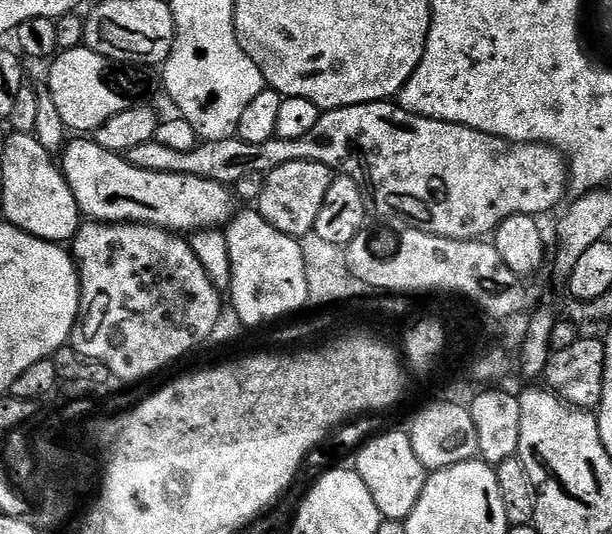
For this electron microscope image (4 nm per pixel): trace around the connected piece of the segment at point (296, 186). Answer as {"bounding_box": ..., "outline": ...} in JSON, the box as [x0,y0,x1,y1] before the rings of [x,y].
{"bounding_box":[256,161,335,239],"outline":[[[283,161],[273,166],[265,174],[266,182],[262,185],[262,194],[258,197],[256,209],[276,230],[283,232],[287,239],[313,234],[316,215],[324,207],[324,195],[335,179],[331,166],[319,161]]]}

